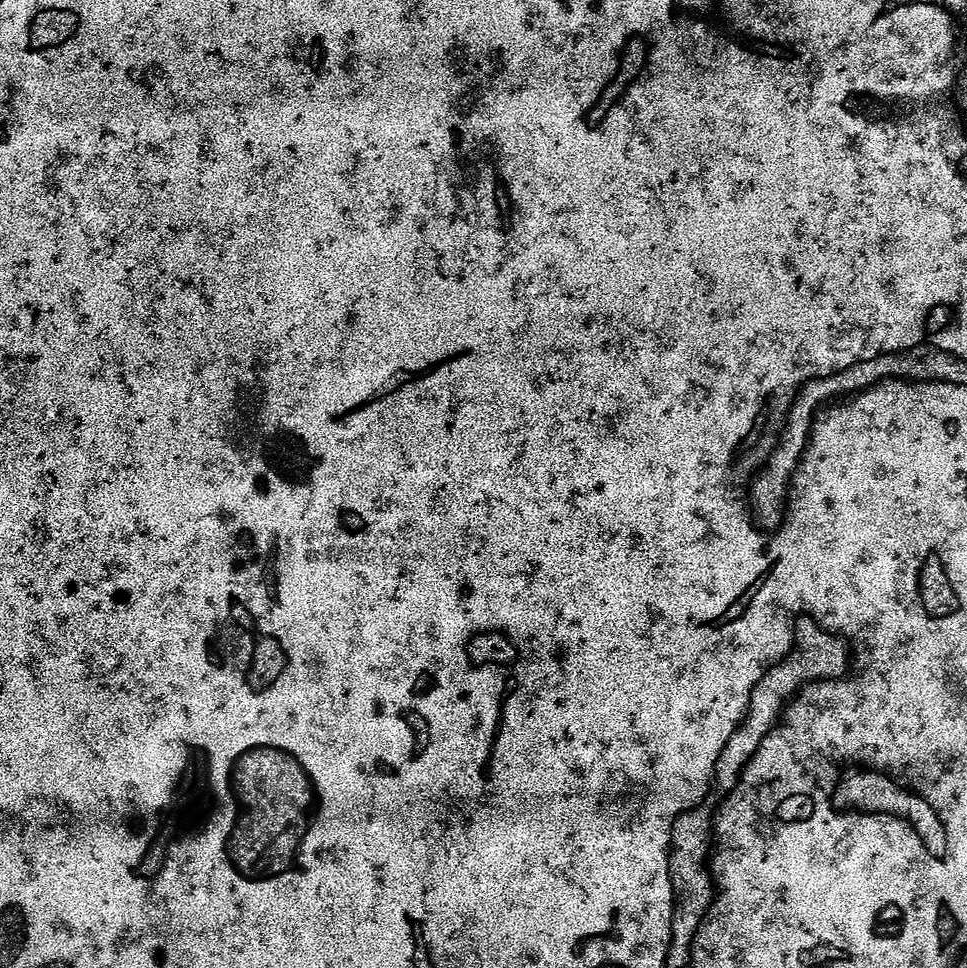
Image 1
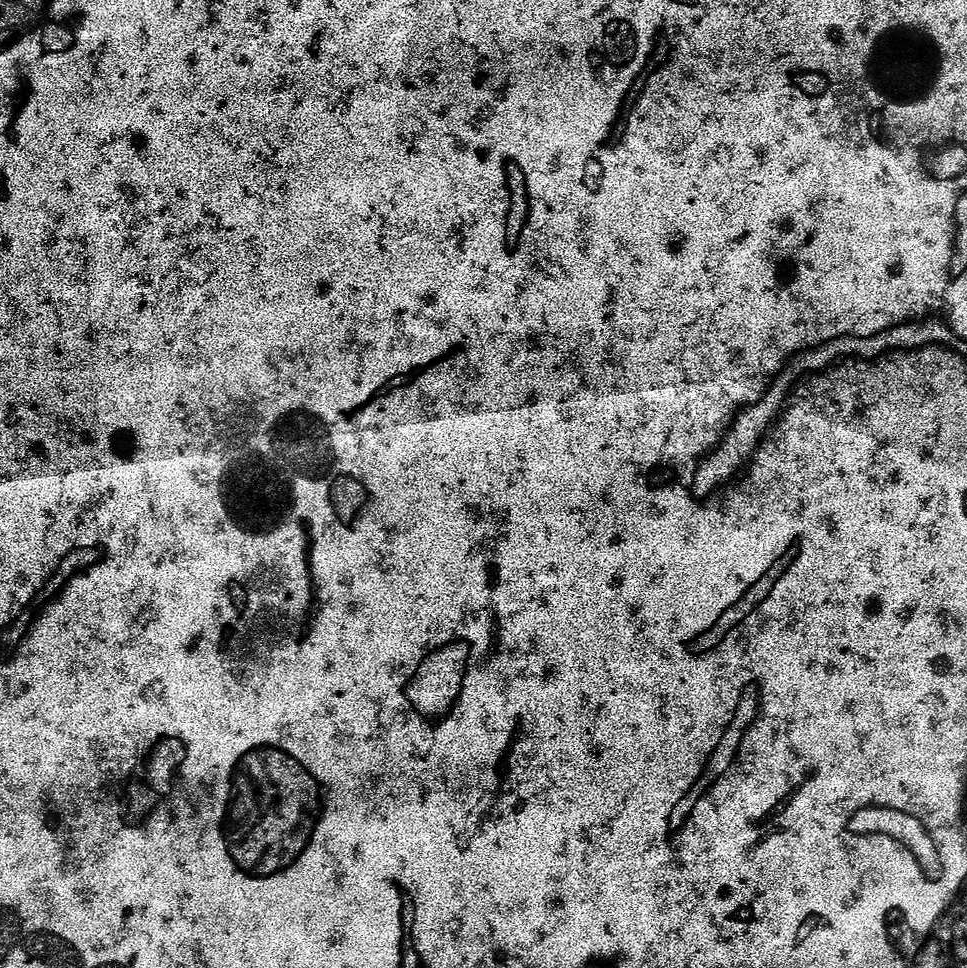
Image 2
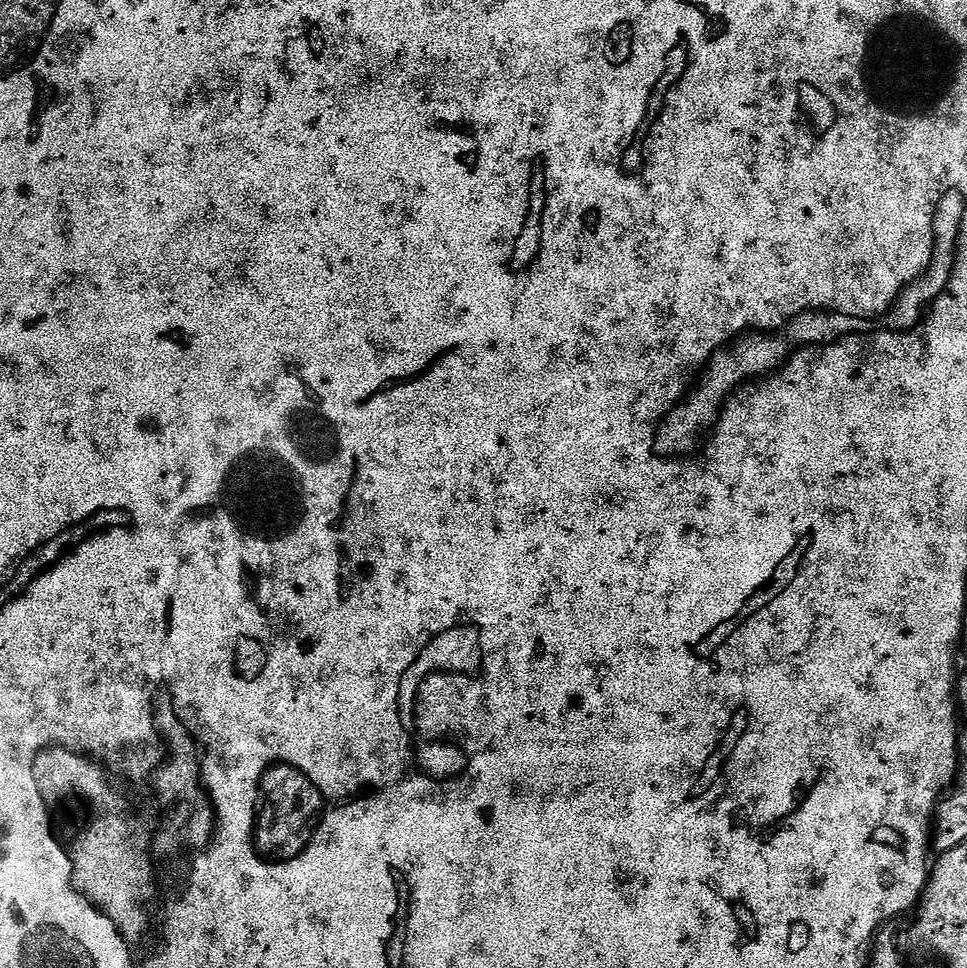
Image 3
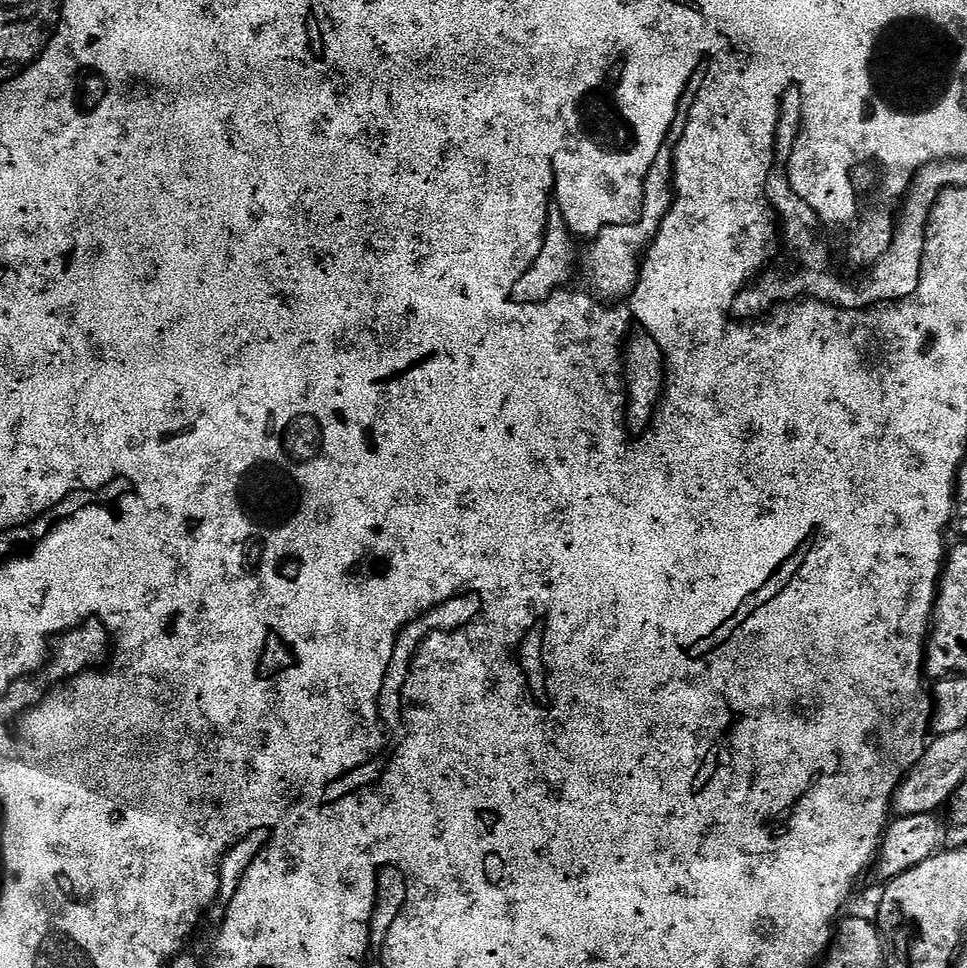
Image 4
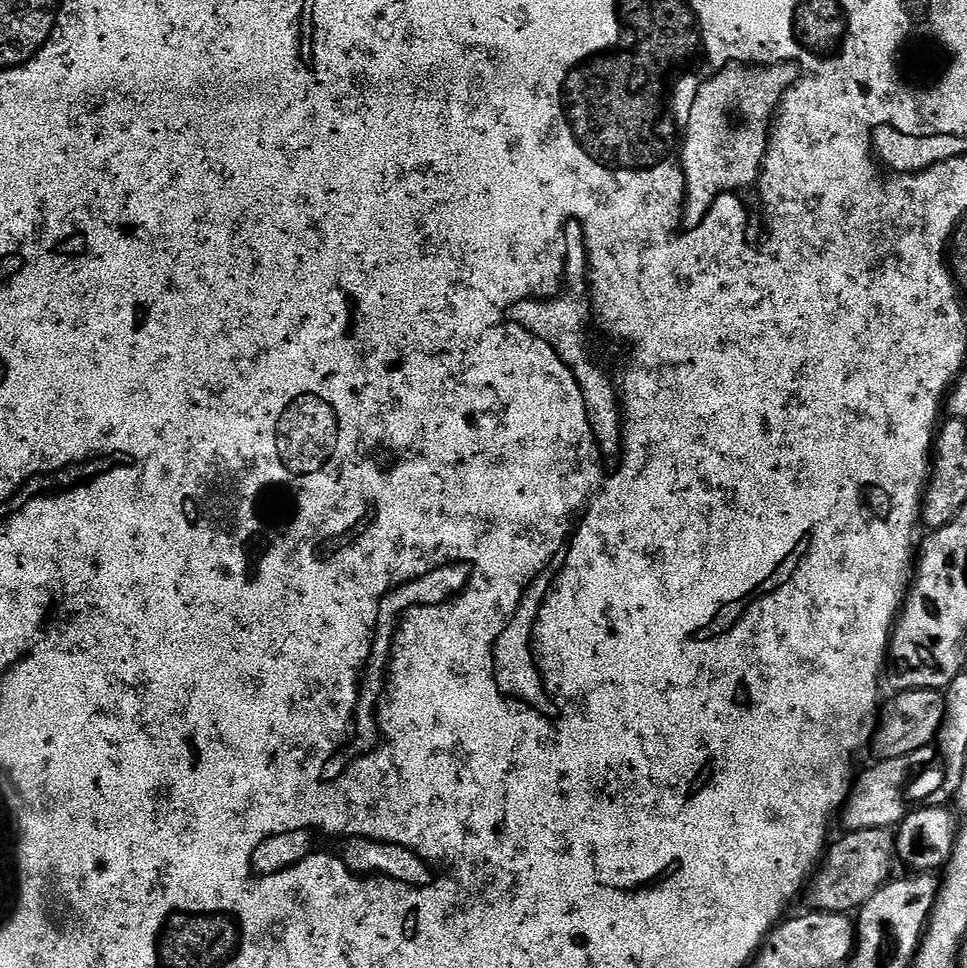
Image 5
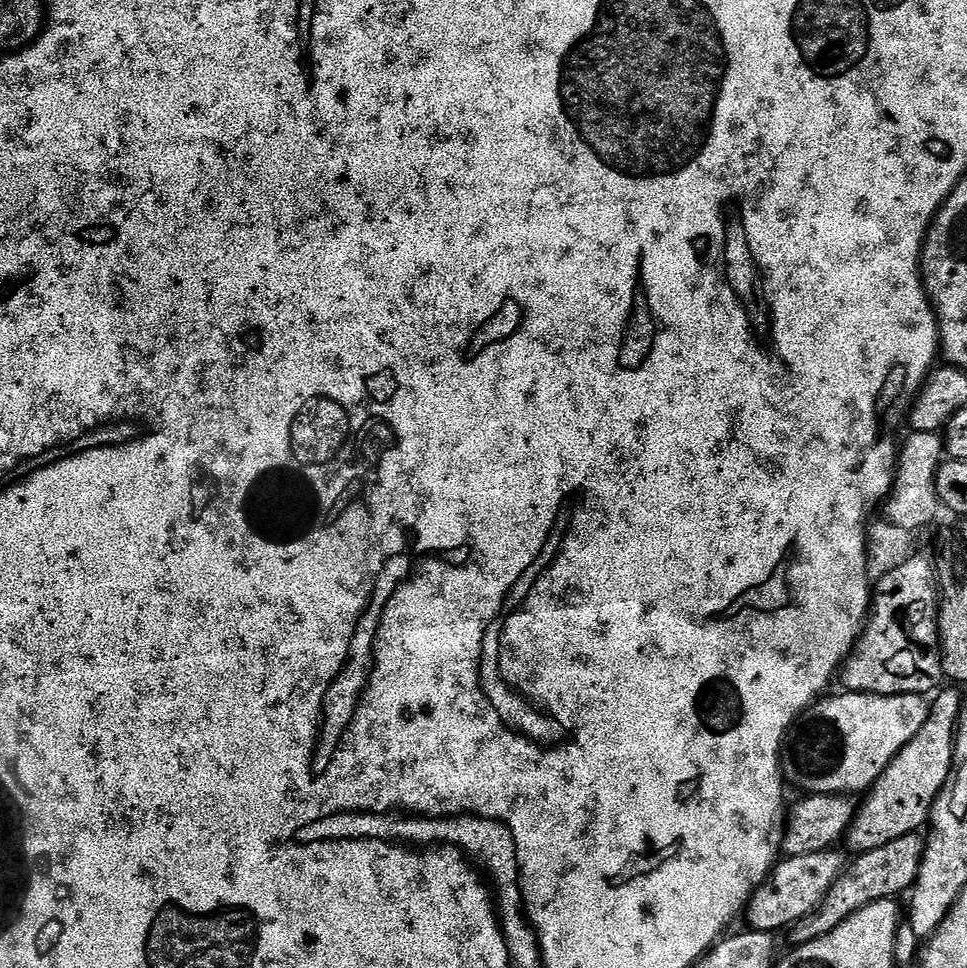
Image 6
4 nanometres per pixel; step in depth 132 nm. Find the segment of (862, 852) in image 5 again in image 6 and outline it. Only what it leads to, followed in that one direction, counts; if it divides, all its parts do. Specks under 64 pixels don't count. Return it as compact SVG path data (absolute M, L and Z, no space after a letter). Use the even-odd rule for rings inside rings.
M829 850L818 854L802 854L781 859L763 884L753 892L748 900L747 927L753 932L779 933L779 928L791 929L802 918L815 910L834 882L843 874L846 867L845 853Z

